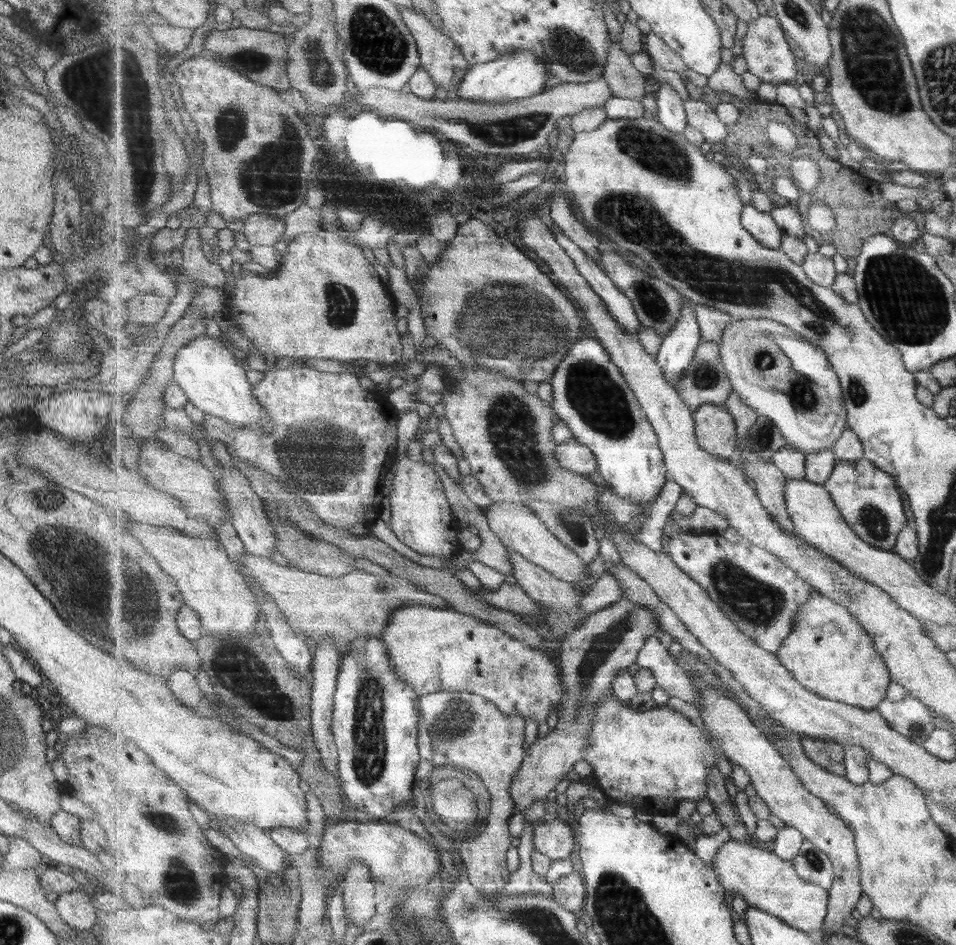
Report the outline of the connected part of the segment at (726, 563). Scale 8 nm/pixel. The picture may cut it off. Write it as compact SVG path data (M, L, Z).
M681 532L674 534L671 538L665 538L669 540L667 544L667 550L671 552L671 557L675 561L675 564L679 565L679 568L682 568L695 582L698 582L700 585L703 585L703 588L706 588L706 591L709 593L710 597L717 603L720 604L723 608L723 612L729 615L730 619L735 622L735 624L747 635L750 636L759 646L766 648L769 652L775 653L776 655L782 648L783 643L786 642L786 638L790 636L791 631L794 630L795 617L799 615L799 609L803 607L804 604L808 603L812 592L816 591L816 588L802 576L799 576L799 573L791 568L777 553L772 553L769 549L761 548L757 546L754 542L751 542L745 538L741 538L738 542L731 543L725 542L725 544L719 544L719 540L715 538L715 535L695 535L689 532Z

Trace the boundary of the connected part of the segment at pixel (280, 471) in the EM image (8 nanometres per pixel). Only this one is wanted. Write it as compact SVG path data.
M303 366L303 368L283 368L283 370L269 368L268 372L264 374L262 381L254 384L254 391L255 399L263 405L263 409L267 411L269 419L274 422L274 427L272 428L274 431L272 433L264 433L257 426L255 426L255 428L237 427L225 419L206 414L202 425L208 436L224 443L231 456L236 456L249 464L254 464L257 469L275 476L293 494L306 500L311 510L315 511L315 514L319 516L321 520L324 520L331 526L348 529L351 528L351 526L355 526L355 524L359 524L359 522L368 526L377 520L378 513L381 510L381 504L383 504L383 482L385 476L387 476L387 472L394 469L393 465L398 456L398 424L400 415L398 410L393 408L393 405L390 404L387 398L374 390L365 390L365 388L359 384L359 378L354 374L348 372L321 372L321 370L315 370L315 368L309 368L309 366Z

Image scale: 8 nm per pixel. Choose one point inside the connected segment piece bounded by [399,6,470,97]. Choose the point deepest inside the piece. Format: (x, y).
(442, 58)

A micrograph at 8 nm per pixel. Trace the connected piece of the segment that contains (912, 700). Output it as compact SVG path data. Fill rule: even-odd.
M892 681L877 709L897 732L915 744L921 745L922 740L935 729L926 706L898 682Z

